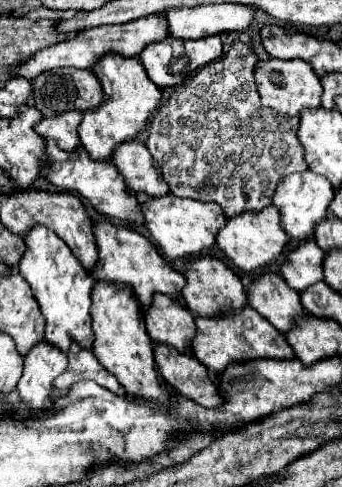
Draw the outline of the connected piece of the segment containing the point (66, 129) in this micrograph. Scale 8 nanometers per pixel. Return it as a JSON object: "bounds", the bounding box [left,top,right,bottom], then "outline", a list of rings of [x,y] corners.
{"bounds":[35,111,83,151],"outline":[[[67,111],[63,115],[55,115],[55,117],[47,117],[41,119],[35,125],[35,131],[41,137],[51,137],[57,141],[57,145],[65,151],[73,151],[79,147],[79,135],[77,135],[77,127],[81,123],[83,113],[79,111]]]}

